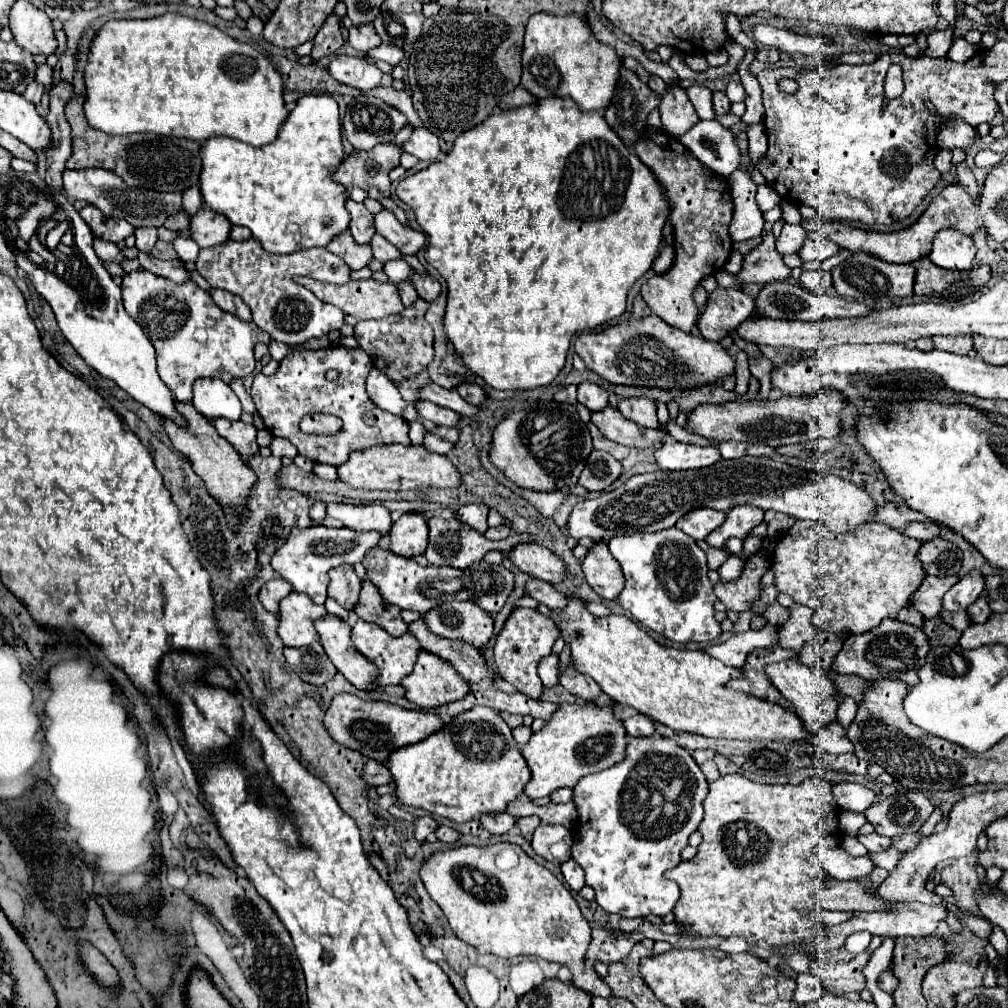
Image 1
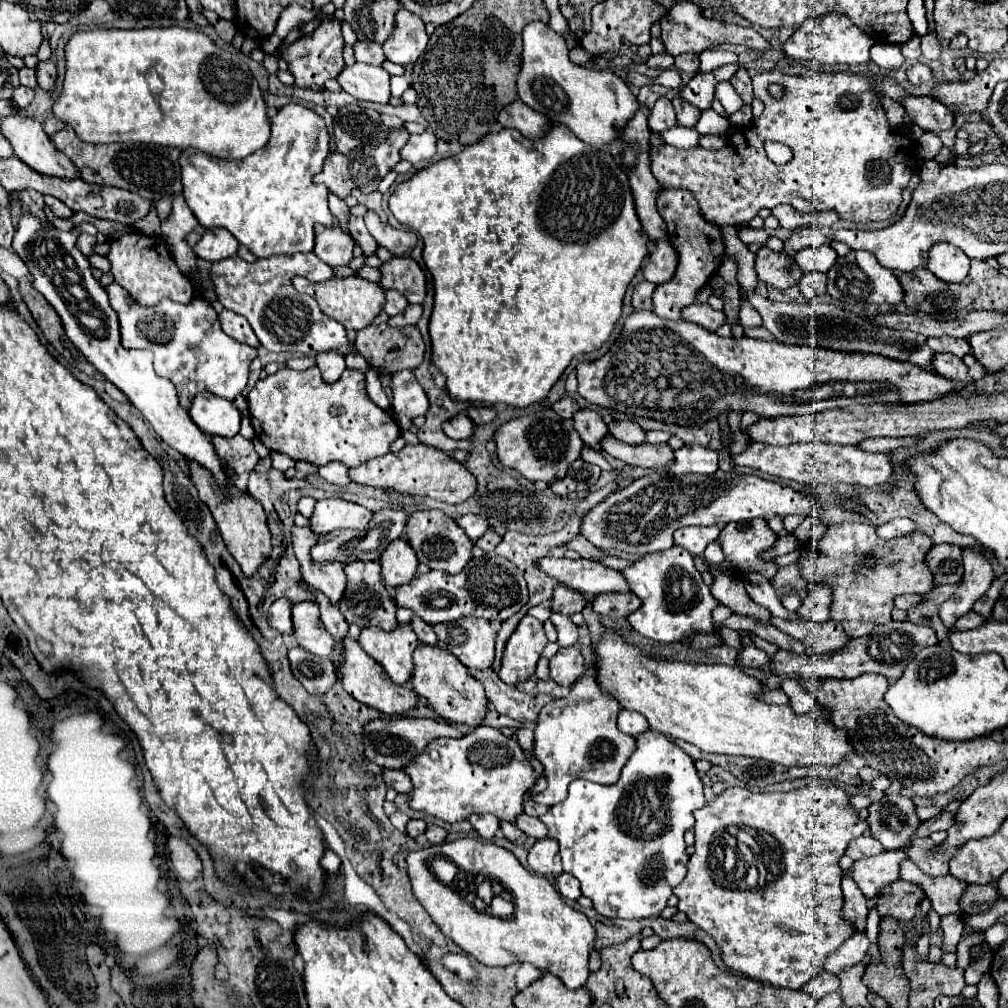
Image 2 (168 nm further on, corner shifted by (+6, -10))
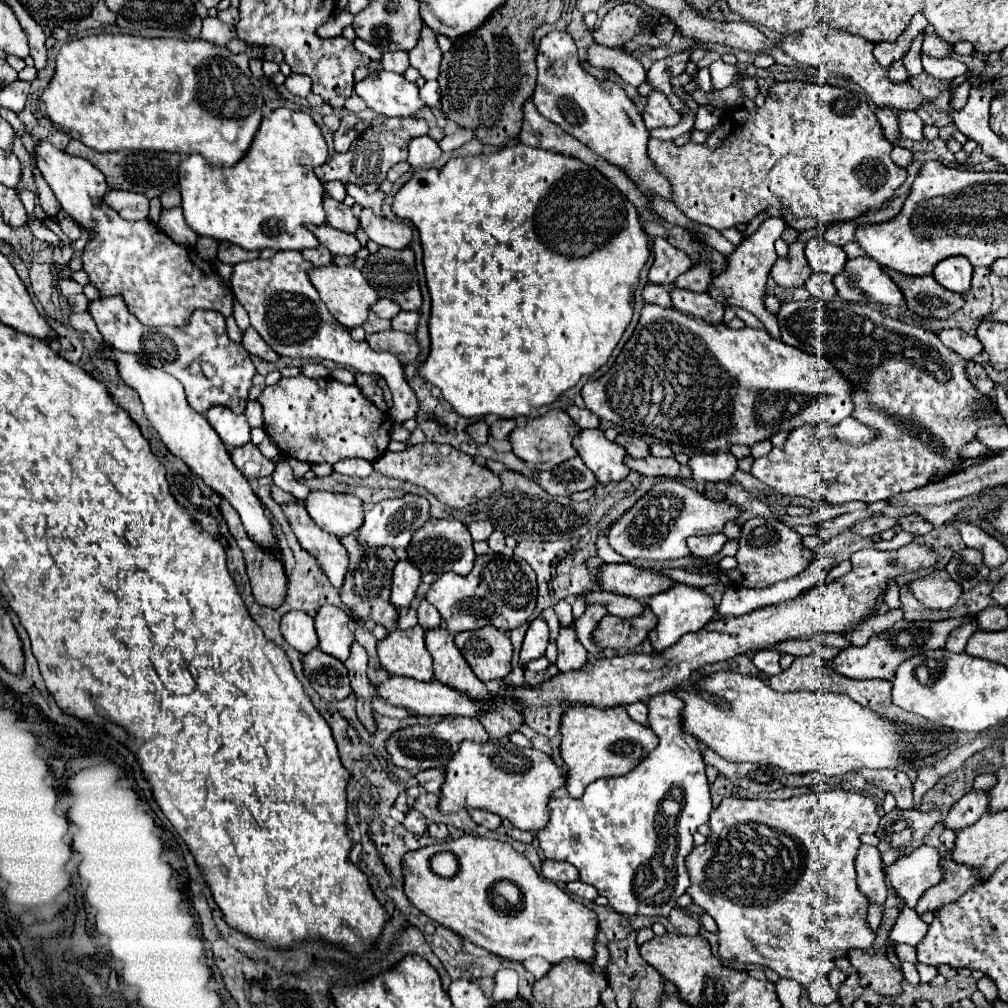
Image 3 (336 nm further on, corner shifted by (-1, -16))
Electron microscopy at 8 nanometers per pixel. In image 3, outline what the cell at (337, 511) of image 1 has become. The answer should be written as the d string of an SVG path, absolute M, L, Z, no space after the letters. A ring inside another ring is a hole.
M311 492L305 508L313 522L339 540L353 534L363 524L363 502L357 496L337 492Z

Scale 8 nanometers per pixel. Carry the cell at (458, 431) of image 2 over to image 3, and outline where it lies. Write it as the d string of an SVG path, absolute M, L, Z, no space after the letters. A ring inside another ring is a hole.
M479 420L479 422L475 422L475 424L471 424L471 426L467 428L467 434L469 434L477 444L485 444L485 442L489 440L489 426L487 426L483 420Z

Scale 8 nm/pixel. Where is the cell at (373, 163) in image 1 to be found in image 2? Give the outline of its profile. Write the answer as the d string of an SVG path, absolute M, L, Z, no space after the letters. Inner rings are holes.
M392 128L388 138L382 144L376 146L362 146L356 150L350 150L348 154L340 154L340 152L330 152L324 168L320 174L314 176L314 182L326 184L330 192L334 192L338 198L346 198L354 188L358 188L362 194L370 194L378 188L378 182L392 170L392 166L396 162L400 162L400 148L408 142L410 134L406 132L406 128Z

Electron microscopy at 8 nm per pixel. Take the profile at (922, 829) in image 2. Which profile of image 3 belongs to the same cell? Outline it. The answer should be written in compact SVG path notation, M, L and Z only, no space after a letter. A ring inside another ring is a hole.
M969 792L949 808L947 816L943 818L943 826L953 832L973 826L985 814L985 808L987 808L987 792Z

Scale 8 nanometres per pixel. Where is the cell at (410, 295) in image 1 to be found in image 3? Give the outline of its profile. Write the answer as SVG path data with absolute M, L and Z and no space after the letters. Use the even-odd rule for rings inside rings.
M381 298L375 306L371 306L371 310L373 310L377 316L389 318L389 320L401 312L399 304L395 304L395 300L389 300L389 298Z

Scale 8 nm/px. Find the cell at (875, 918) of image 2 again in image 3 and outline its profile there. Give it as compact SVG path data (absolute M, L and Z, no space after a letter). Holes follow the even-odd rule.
M861 846L857 852L857 886L869 900L869 904L883 906L887 898L887 886L883 880L883 862L875 846Z

